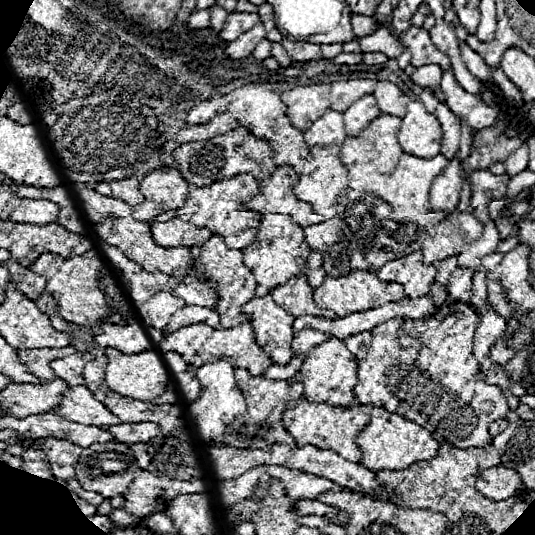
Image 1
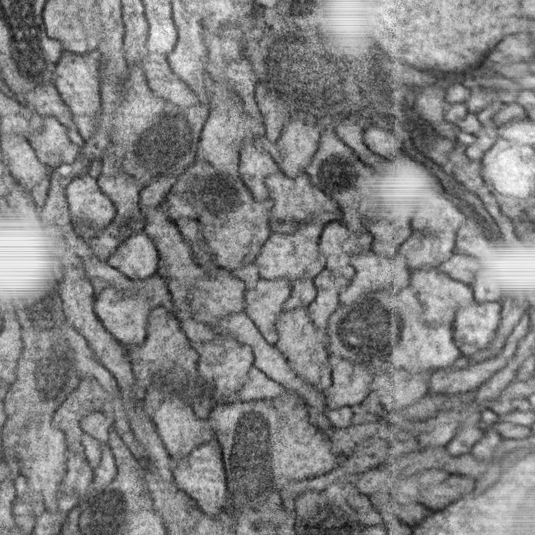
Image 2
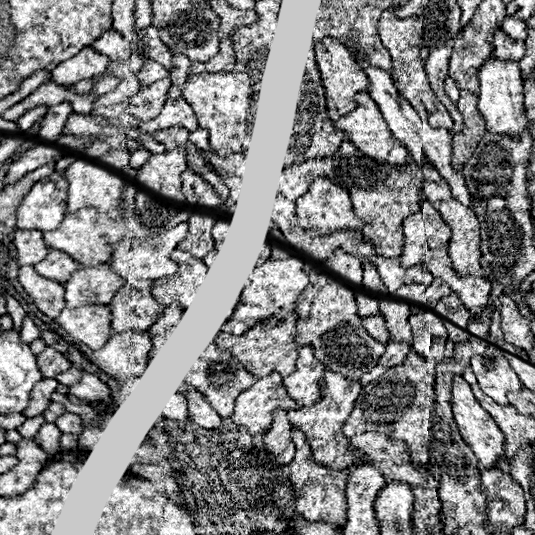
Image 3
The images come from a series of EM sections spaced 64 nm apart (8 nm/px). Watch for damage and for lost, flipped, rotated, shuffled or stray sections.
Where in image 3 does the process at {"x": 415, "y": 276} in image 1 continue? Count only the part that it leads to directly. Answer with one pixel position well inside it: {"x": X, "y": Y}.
{"x": 161, "y": 178}

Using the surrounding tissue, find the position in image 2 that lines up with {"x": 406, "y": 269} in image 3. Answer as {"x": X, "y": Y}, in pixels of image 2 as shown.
{"x": 139, "y": 294}

